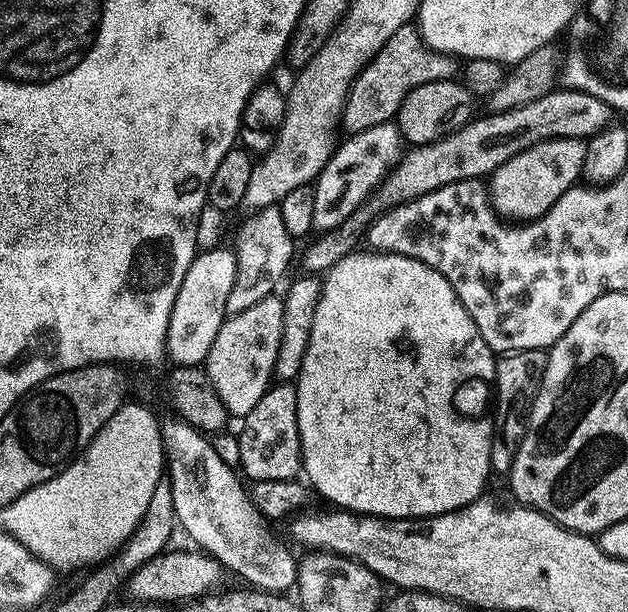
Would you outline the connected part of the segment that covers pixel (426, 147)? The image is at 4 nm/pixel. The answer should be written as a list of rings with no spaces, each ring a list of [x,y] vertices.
[[[554,88],[547,92],[547,96],[531,100],[531,104],[523,104],[514,110],[489,112],[486,113],[486,118],[474,117],[467,125],[446,138],[406,149],[401,165],[394,169],[384,185],[368,202],[364,202],[354,214],[347,216],[343,224],[339,224],[333,230],[318,233],[318,238],[314,242],[304,243],[306,246],[301,250],[300,273],[305,276],[324,275],[335,264],[339,264],[343,256],[354,253],[353,237],[357,233],[358,237],[378,214],[390,210],[392,206],[410,202],[427,192],[435,192],[435,188],[443,188],[459,180],[484,179],[493,174],[495,168],[499,168],[499,164],[507,164],[511,156],[540,142],[556,138],[588,140],[610,121],[609,114],[611,115],[611,107],[587,92]]]

